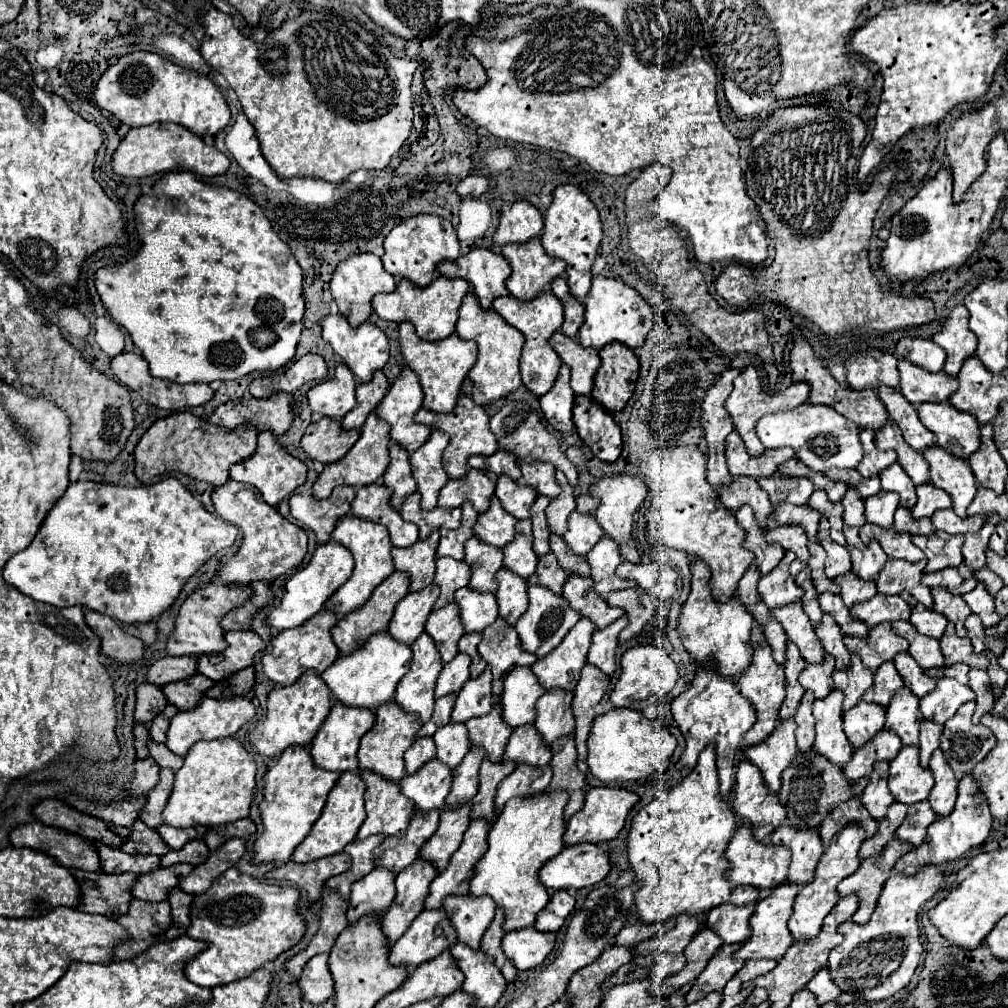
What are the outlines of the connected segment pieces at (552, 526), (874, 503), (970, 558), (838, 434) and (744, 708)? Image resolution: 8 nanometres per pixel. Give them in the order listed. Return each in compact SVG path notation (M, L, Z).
M559 470L555 472L555 478L557 484L561 486L561 494L555 496L547 506L547 522L551 534L563 536L567 532L567 518L575 510L575 490L569 486L567 478Z
M879 492L873 498L865 500L865 518L869 524L875 524L879 528L891 528L893 526L893 514L897 510L897 494L893 492Z
M989 518L989 522L983 524L983 528L973 534L973 536L965 536L963 542L963 564L969 570L981 570L985 566L985 552L987 552L987 542L989 536L993 534L995 526L999 524L999 518Z
M805 402L785 414L763 416L757 422L757 436L767 450L793 448L795 456L815 472L827 472L829 468L857 468L863 458L859 426L837 414L831 406L823 404Z
M699 668L693 684L673 700L671 704L673 718L679 726L679 730L685 736L685 750L679 758L683 766L691 766L697 762L697 756L701 750L705 750L709 744L715 746L717 752L717 772L719 772L719 784L721 784L721 796L727 798L733 786L733 754L737 752L737 746L741 744L741 738L755 722L755 710L749 706L749 700L743 698L743 694L737 690L731 678L721 678L715 668Z

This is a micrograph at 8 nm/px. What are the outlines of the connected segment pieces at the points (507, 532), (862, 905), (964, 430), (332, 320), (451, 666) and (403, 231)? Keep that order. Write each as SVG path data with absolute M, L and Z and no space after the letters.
M493 496L491 508L485 514L479 514L473 534L485 544L503 548L505 544L509 544L513 540L515 524L517 524L517 520L509 512L505 512L501 502Z
M893 838L883 848L881 856L873 856L873 858L861 862L859 870L853 876L847 876L845 880L839 882L837 892L839 892L841 898L851 896L851 894L855 894L859 898L859 908L853 914L855 924L867 924L869 922L869 918L871 918L871 914L875 910L879 892L881 892L885 880L889 878L895 862L903 854L907 854L911 848L913 846L909 846L907 842L901 842L901 840Z
M929 402L919 406L917 412L921 422L937 436L937 446L963 460L969 460L969 456L977 452L979 426L969 418L969 414L961 414L949 404L941 406Z
M329 314L329 316L325 316L321 320L321 326L323 326L323 340L327 344L331 344L333 352L355 374L357 382L369 382L373 378L373 372L381 370L387 364L387 360L389 360L389 340L371 322L365 322L359 328L351 328L345 316L341 316L341 314Z
M457 654L457 658L447 662L437 678L435 698L443 698L447 694L457 694L463 688L463 684L471 678L469 664L471 664L469 656L465 656L465 654Z
M429 214L407 218L399 226L395 226L389 232L389 236L385 238L383 248L385 248L385 254L381 260L383 260L385 270L395 280L407 278L419 288L431 284L431 280L435 278L435 268L439 262L457 260L461 254L459 240L457 240L457 234L455 234L455 228L451 226L451 222L445 218L439 218L439 216L429 216Z

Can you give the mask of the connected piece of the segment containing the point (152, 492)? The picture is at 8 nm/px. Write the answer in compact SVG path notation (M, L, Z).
M173 476L169 478L163 478L159 480L157 484L151 484L151 486L139 486L139 488L129 488L129 486L115 486L115 484L105 484L105 482L73 482L69 484L69 488L65 490L65 494L53 504L53 508L47 512L39 532L35 534L33 542L19 554L15 554L7 564L5 564L5 570L3 570L3 576L5 580L9 580L19 592L39 600L39 602L47 602L47 604L53 604L53 606L75 606L75 604L81 604L85 608L91 608L91 610L97 610L101 614L107 614L115 620L123 620L127 624L135 624L135 622L149 622L153 618L157 618L163 610L167 610L175 598L179 596L181 592L181 586L187 582L187 578L191 574L197 572L197 568L201 568L211 556L215 556L217 552L229 548L235 540L237 540L237 526L225 522L223 518L219 516L213 516L209 514L203 504L199 500L193 498L193 494Z

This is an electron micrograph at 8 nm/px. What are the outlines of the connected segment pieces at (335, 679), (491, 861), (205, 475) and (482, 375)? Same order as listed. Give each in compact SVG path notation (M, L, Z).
M381 634L381 638L369 638L369 642L365 642L365 650L357 650L357 654L349 654L349 658L339 658L337 662L333 662L321 674L321 678L325 680L337 702L355 708L377 710L379 706L393 700L399 680L409 670L411 658L411 648L401 646L389 634Z
M541 792L537 798L515 798L505 806L495 820L489 838L487 852L475 864L473 878L469 880L471 896L491 896L497 908L503 908L505 932L531 928L539 912L549 904L549 892L537 882L539 868L563 850L563 808L567 802L565 792Z
M177 412L157 420L139 440L135 448L135 476L147 484L151 478L163 472L179 470L191 478L221 486L229 480L229 468L235 462L249 458L257 448L257 428L253 424L243 424L237 430L227 430L213 426L201 416L191 412Z
M469 292L459 308L457 336L461 340L473 340L477 344L477 362L469 372L469 380L473 382L473 402L479 406L487 406L499 398L509 396L521 386L519 376L519 356L523 348L523 334L509 326L495 310L481 310L477 306L475 294Z

